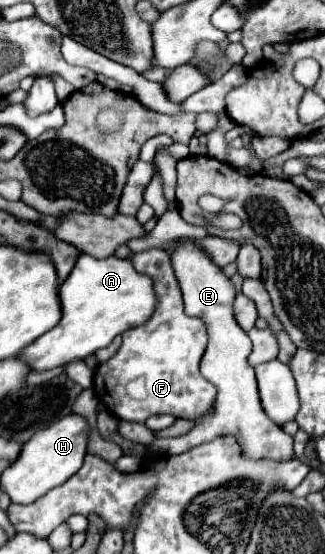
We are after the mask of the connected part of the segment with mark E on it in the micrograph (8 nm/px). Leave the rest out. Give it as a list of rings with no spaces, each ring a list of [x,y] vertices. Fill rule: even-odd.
[[[190,240],[178,242],[172,250],[172,268],[180,282],[180,290],[184,294],[184,308],[188,316],[198,316],[204,320],[208,328],[208,348],[200,360],[202,376],[218,388],[218,396],[214,402],[214,412],[188,434],[176,438],[156,438],[150,444],[152,452],[164,450],[168,454],[180,454],[190,450],[194,444],[202,444],[212,440],[214,436],[234,434],[242,440],[242,448],[250,458],[270,458],[270,460],[290,460],[292,458],[292,436],[288,436],[282,428],[278,428],[270,418],[264,416],[258,388],[254,378],[254,368],[248,366],[246,358],[252,352],[252,342],[246,332],[236,324],[232,302],[234,302],[234,286],[224,276],[222,268],[218,268],[202,248],[192,244]]]

